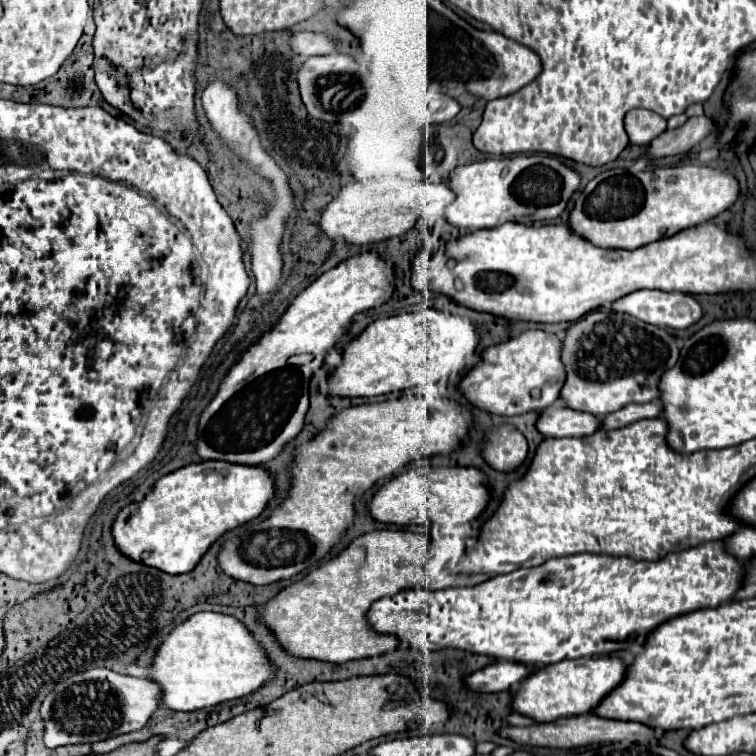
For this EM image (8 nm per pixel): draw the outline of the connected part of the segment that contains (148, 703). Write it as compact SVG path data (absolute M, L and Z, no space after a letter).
M92 668L74 674L66 682L60 682L42 702L44 744L48 748L58 748L140 730L160 708L158 698L162 698L162 690L158 690L158 684L150 682L150 678L134 678L108 668Z

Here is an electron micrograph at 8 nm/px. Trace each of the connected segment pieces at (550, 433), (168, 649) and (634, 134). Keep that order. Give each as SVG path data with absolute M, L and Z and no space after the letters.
M546 408L542 410L536 426L546 438L564 438L564 436L582 438L598 432L600 422L602 422L600 416L588 412L578 412L572 408L562 408L562 410Z
M198 612L166 636L154 656L150 678L164 690L162 706L186 712L252 694L272 682L276 672L278 668L244 622L220 612Z
M630 110L624 118L630 144L648 146L666 130L666 120L652 110Z

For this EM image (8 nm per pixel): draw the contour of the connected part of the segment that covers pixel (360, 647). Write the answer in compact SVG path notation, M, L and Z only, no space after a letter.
M374 530L358 536L336 558L278 592L276 598L266 602L264 612L260 610L260 616L266 626L276 632L280 644L300 658L342 664L346 660L382 656L400 648L404 642L392 634L380 634L370 626L366 614L372 602L384 596L394 596L406 588L432 588L436 582L440 588L448 588L450 584L466 586L492 578L490 574L454 574L450 564L464 550L466 542L460 540L456 550L448 550L446 560L442 560L436 556L434 542L426 534L408 530Z

